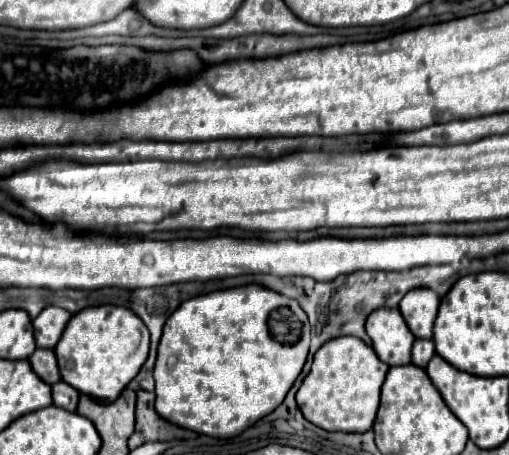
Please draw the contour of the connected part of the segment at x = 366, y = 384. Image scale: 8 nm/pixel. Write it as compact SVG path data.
M335 337L329 339L325 345L319 347L315 353L313 365L309 375L303 379L299 391L297 391L297 405L307 421L313 425L327 429L327 431L345 431L345 433L365 433L373 427L375 413L379 407L379 389L385 381L385 375L389 371L389 365L383 363L373 347L365 345L359 337Z

